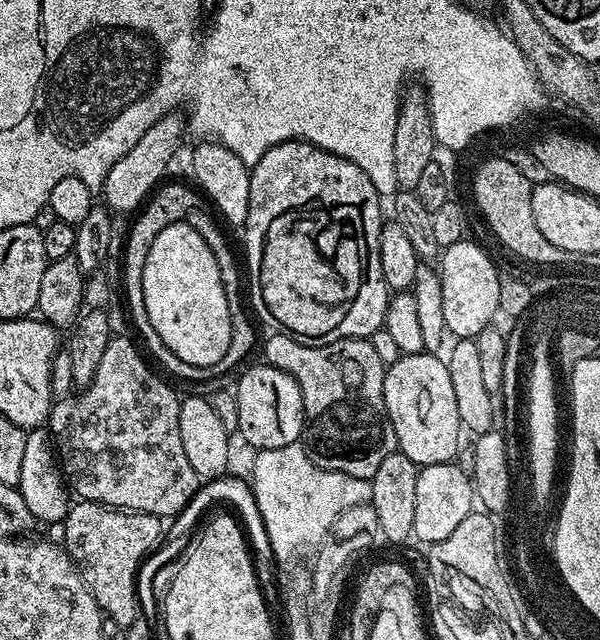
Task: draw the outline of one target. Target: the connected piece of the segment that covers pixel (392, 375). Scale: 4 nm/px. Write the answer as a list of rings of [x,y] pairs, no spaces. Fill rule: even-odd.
[[[423,352],[420,354],[404,354],[396,360],[396,364],[387,366],[384,376],[384,404],[388,408],[388,416],[392,420],[392,428],[396,432],[398,450],[408,456],[419,468],[432,464],[454,462],[460,449],[458,433],[464,427],[456,412],[456,395],[452,393],[452,376],[448,376],[445,361],[437,354]]]

